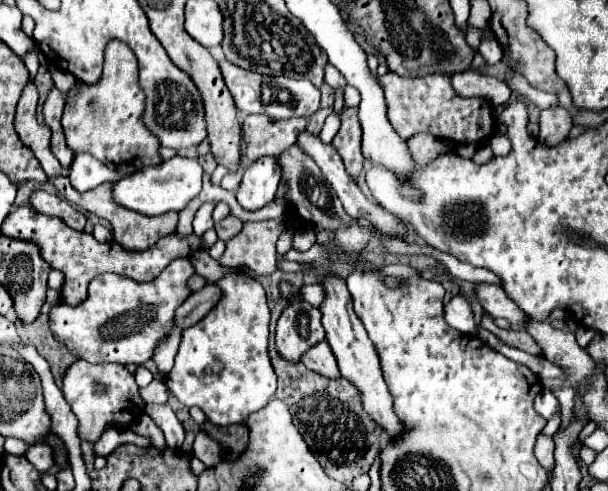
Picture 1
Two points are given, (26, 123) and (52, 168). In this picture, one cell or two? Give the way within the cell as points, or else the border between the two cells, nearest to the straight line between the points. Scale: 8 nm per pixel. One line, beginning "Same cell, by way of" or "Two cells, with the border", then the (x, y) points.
Same cell, by way of (44, 155)

